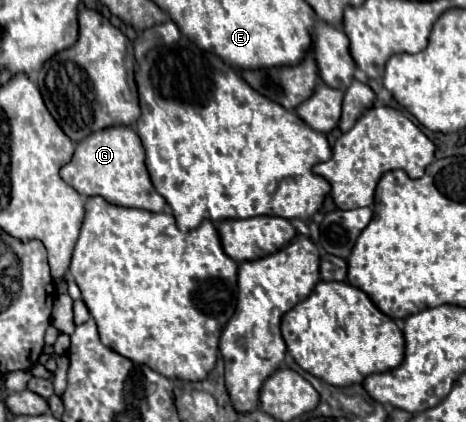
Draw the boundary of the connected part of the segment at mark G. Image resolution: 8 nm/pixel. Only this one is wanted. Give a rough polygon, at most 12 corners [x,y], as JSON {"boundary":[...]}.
{"boundary":[[135,129],[81,139],[61,179],[81,195],[163,211]]}

